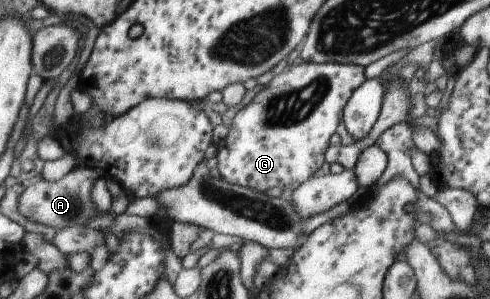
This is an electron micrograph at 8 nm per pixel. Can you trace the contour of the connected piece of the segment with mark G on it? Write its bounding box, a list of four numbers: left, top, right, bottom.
[217,61,365,192]

